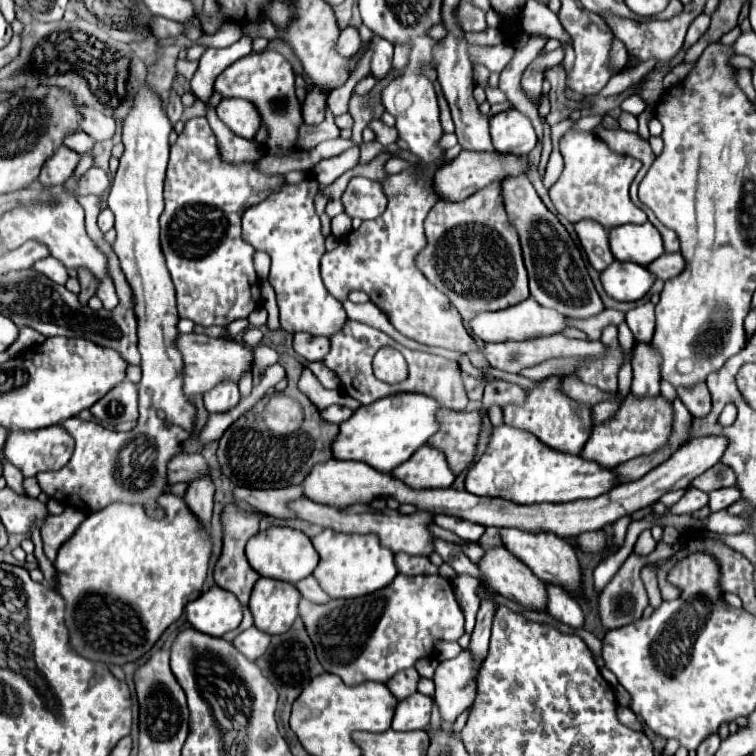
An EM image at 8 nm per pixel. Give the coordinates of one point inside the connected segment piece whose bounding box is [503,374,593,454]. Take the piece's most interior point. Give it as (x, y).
(562, 423)

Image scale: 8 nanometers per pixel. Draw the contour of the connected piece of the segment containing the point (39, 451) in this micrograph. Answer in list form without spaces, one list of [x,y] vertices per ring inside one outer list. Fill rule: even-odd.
[[[49,426],[33,432],[9,432],[3,454],[23,472],[23,478],[33,478],[37,472],[63,468],[73,446],[73,438],[61,426]]]

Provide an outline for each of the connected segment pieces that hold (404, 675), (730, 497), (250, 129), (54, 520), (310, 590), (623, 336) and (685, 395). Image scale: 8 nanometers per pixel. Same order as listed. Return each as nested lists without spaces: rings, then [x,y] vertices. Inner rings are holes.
[[[409,668],[405,672],[397,672],[397,676],[393,676],[387,686],[393,692],[393,696],[397,696],[397,700],[405,700],[407,696],[417,692],[417,682],[419,682],[419,674],[415,668]]]
[[[737,486],[719,488],[719,490],[709,492],[709,508],[711,508],[711,512],[725,510],[725,508],[729,508],[733,502],[737,502],[739,498],[741,498],[741,492],[739,492]]]
[[[223,98],[217,106],[217,116],[233,134],[247,140],[253,140],[261,126],[259,112],[243,98]]]
[[[67,506],[63,510],[63,514],[59,514],[59,516],[49,516],[45,526],[41,528],[41,538],[43,538],[45,556],[51,562],[55,562],[57,550],[75,534],[75,530],[85,520],[85,516],[87,516],[87,512],[73,508],[73,506]]]
[[[313,576],[303,578],[303,580],[297,582],[295,586],[297,586],[297,590],[301,592],[303,598],[307,598],[307,600],[311,600],[311,602],[315,602],[315,604],[325,604],[325,602],[331,600],[331,598],[323,592],[323,588],[319,586],[319,582],[317,582]]]
[[[625,322],[619,324],[619,342],[621,342],[621,346],[623,346],[625,352],[629,352],[629,350],[635,346],[633,334],[631,334],[631,330],[629,330],[629,326],[627,326]]]
[[[699,384],[697,388],[691,390],[677,390],[681,402],[687,406],[687,410],[691,412],[691,416],[695,418],[705,418],[711,412],[711,396],[705,384]]]

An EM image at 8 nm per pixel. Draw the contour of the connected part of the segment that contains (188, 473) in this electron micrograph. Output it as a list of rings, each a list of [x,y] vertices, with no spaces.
[[[181,452],[173,456],[167,464],[167,484],[177,484],[177,482],[189,482],[201,472],[205,472],[209,466],[201,454],[187,454]]]

